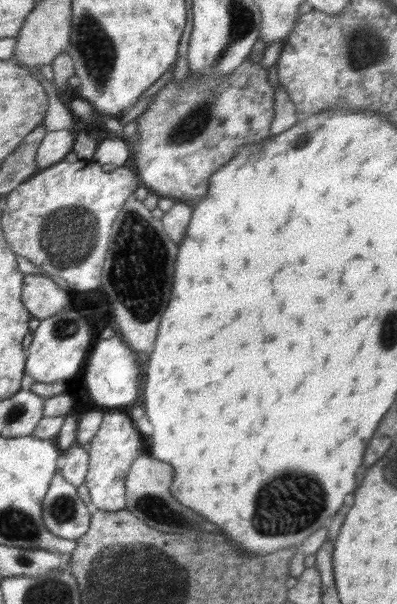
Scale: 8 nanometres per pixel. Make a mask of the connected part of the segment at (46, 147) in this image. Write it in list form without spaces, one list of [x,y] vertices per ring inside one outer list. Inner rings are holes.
[[[57,130],[46,134],[37,149],[35,164],[37,171],[45,170],[49,166],[61,162],[72,151],[74,136],[70,130]]]

